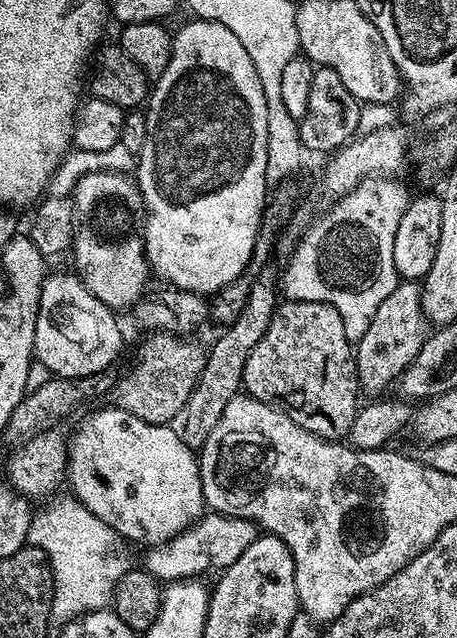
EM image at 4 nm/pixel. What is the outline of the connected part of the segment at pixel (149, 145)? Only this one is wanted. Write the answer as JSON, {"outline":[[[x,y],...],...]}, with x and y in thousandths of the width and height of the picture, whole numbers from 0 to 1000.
{"outline":[[[438,30],[416,31],[389,50],[381,50],[374,63],[374,88],[370,102],[361,102],[361,114],[352,114],[337,125],[326,143],[326,154],[317,163],[322,182],[322,213],[317,227],[300,246],[300,285],[304,299],[322,323],[322,346],[313,351],[313,382],[322,392],[322,411],[330,414],[333,426],[350,431],[359,445],[392,456],[418,456],[425,462],[446,466],[468,464],[492,447],[501,447],[538,425],[554,384],[562,378],[567,348],[575,339],[575,323],[589,310],[589,288],[584,285],[584,229],[589,227],[589,183],[580,165],[580,146],[571,139],[571,127],[562,121],[562,108],[554,108],[554,94],[545,83],[536,83],[536,71],[519,64],[519,56],[505,47],[492,45],[475,33]]]}

